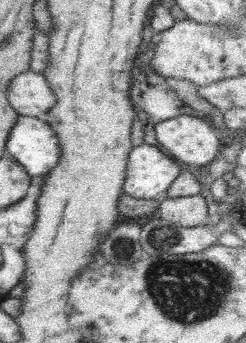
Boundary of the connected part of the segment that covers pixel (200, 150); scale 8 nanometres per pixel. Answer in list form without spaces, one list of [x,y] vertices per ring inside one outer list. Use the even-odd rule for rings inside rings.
[[[190,115],[158,122],[156,138],[174,158],[202,169],[214,160],[222,141],[216,136],[214,127],[201,118]]]

